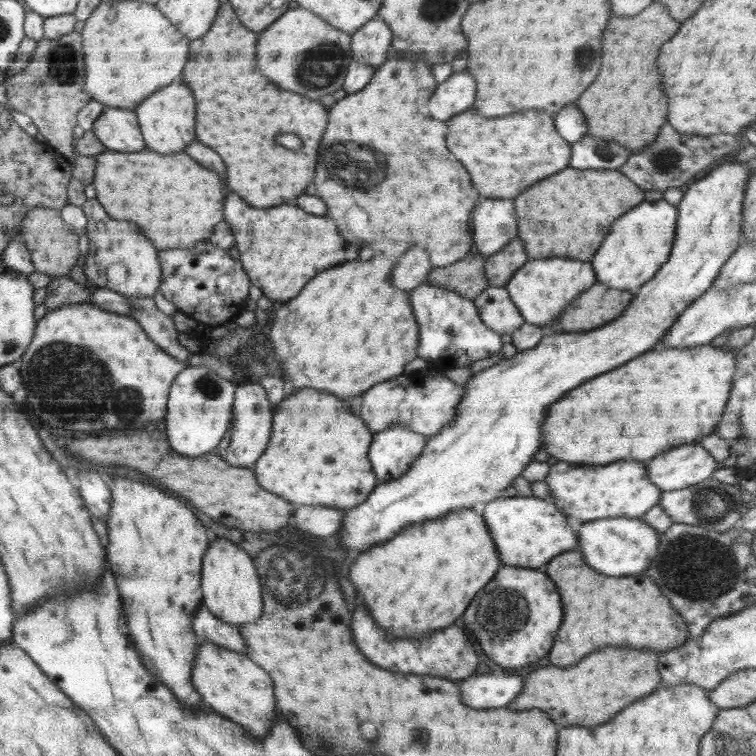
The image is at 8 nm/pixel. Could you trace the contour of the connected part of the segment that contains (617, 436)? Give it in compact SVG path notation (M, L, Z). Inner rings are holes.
M710 344L700 345L692 348L656 348L654 350L647 350L642 353L638 358L630 360L628 364L622 364L620 368L612 370L612 372L606 372L602 376L596 376L592 380L588 380L586 384L570 390L564 398L554 402L548 416L542 420L542 426L540 426L540 432L542 432L542 450L546 450L550 456L556 456L558 460L562 462L580 462L580 464L610 464L610 462L616 462L616 460L636 460L648 462L654 456L658 455L658 452L668 452L672 448L678 448L682 444L694 444L700 443L701 440L712 434L714 426L718 424L718 421L722 419L726 403L728 402L728 396L732 390L732 372L735 368L735 350L729 348L716 347Z

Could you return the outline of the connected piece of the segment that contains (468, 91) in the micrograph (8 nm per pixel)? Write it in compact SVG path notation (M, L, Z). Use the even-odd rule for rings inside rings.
M468 72L452 74L446 82L442 82L432 94L428 106L430 116L438 120L450 120L454 114L468 110L474 103L476 80Z

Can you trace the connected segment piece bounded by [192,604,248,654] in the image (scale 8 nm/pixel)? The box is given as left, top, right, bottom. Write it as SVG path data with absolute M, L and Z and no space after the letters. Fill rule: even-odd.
M201 604L194 615L192 629L198 641L212 641L220 647L248 654L246 642L240 635L240 628L215 617L206 605Z

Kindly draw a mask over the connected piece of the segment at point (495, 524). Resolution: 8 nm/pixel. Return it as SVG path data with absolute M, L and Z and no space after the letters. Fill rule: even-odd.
M534 495L514 497L498 497L485 504L482 516L486 527L498 546L502 564L520 568L538 568L550 562L558 554L566 550L574 550L578 546L578 538L568 525L566 513L556 510L549 499L536 498Z

